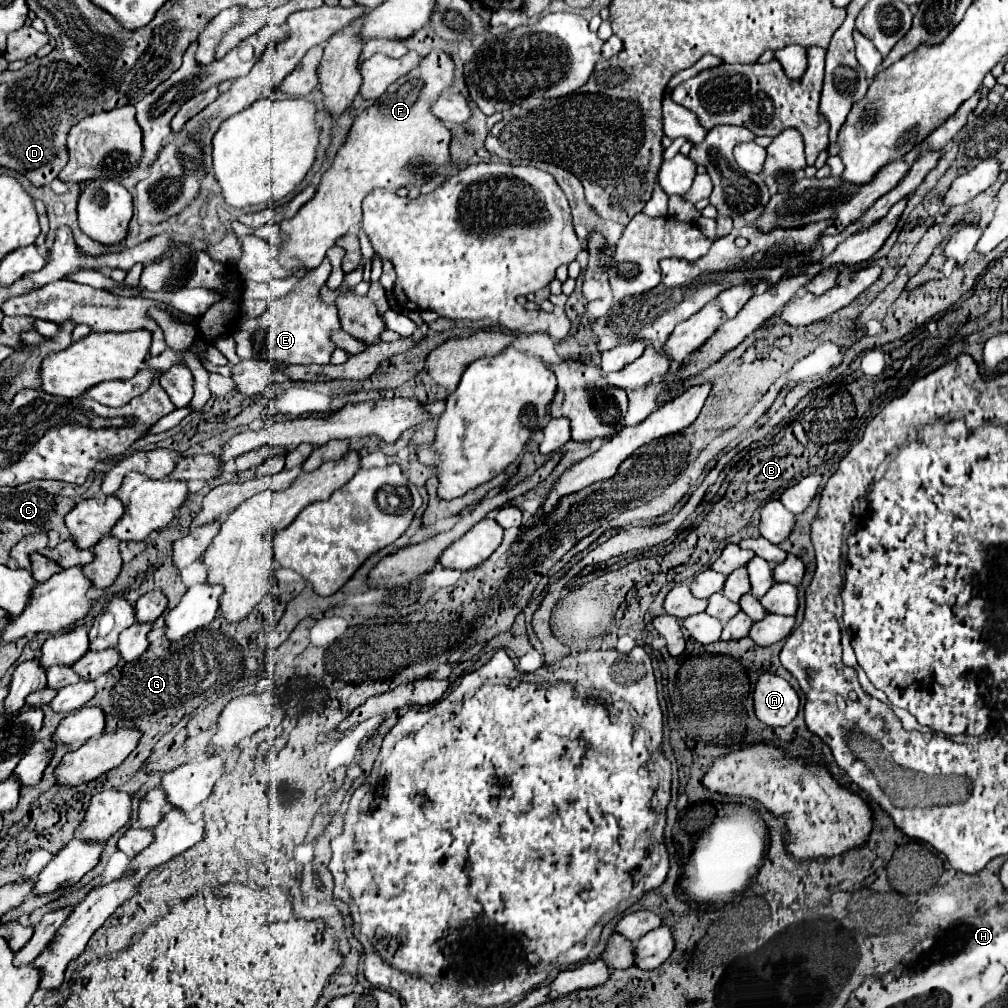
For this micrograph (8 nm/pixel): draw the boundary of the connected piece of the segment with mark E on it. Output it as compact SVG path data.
M328 258L322 260L322 264L308 272L306 276L300 278L300 282L282 298L274 300L268 310L258 316L258 318L242 318L238 322L238 328L234 330L234 340L236 340L236 354L240 358L258 358L258 360L266 360L266 362L274 362L274 364L328 364L332 352L336 350L336 344L332 342L332 332L340 330L340 322L338 322L338 312L334 304L326 304L320 296L320 288L324 286L324 282L330 276L330 262Z

